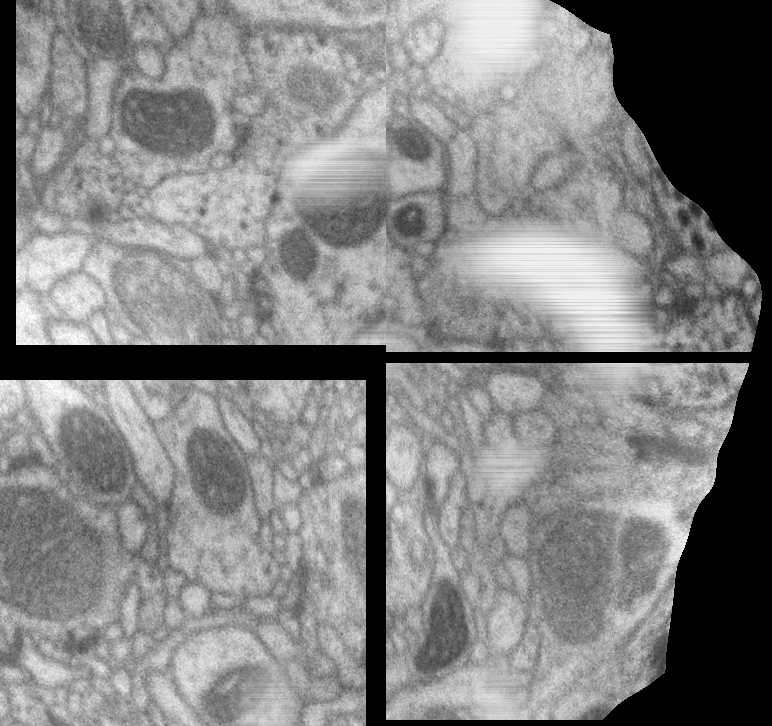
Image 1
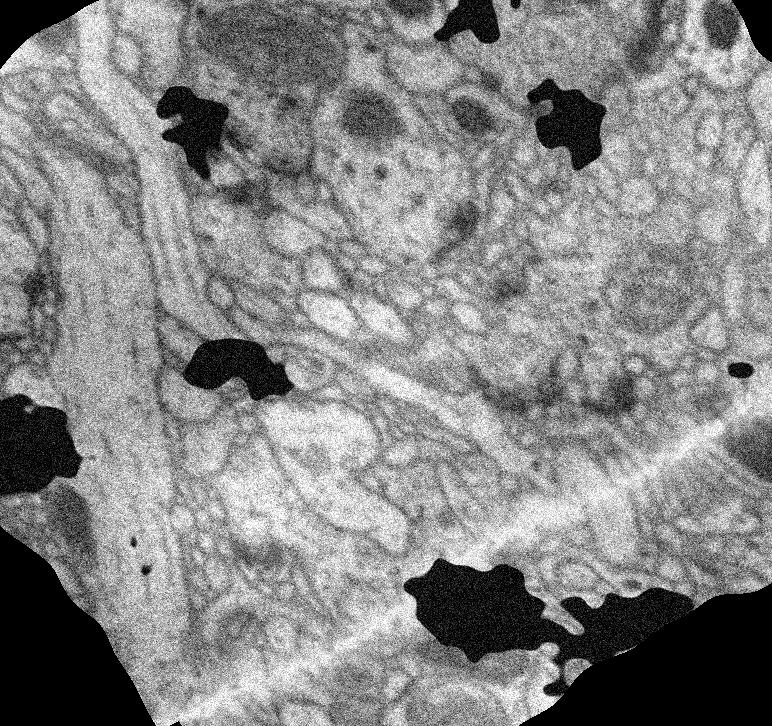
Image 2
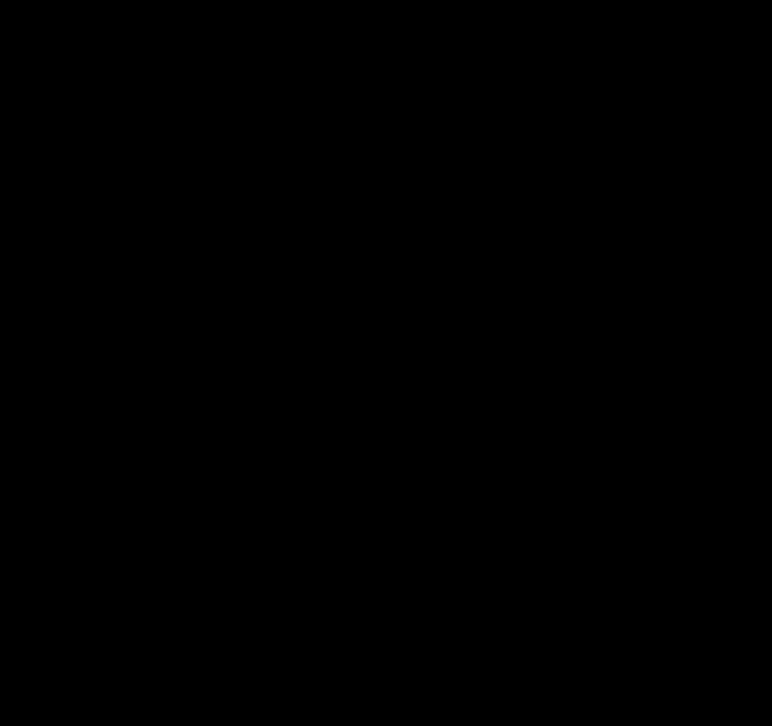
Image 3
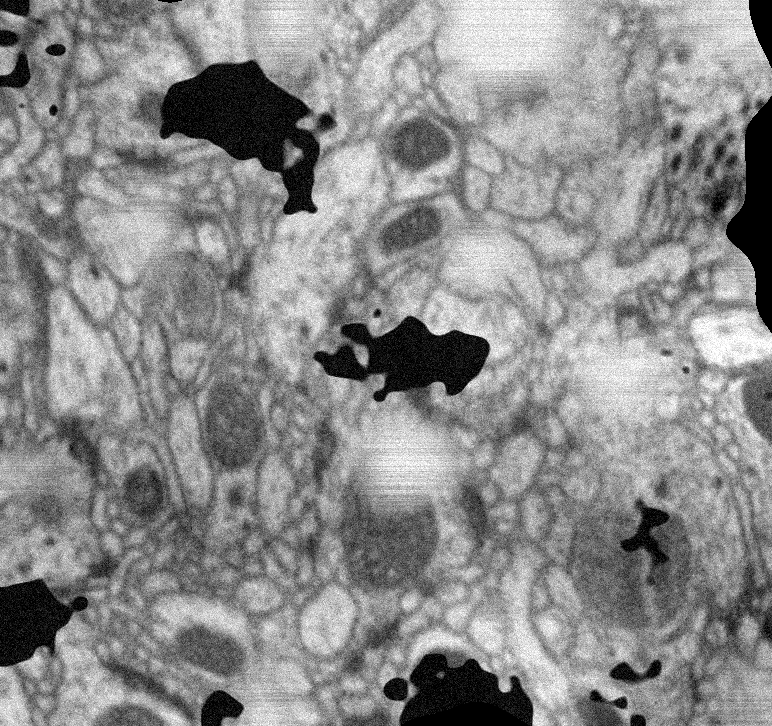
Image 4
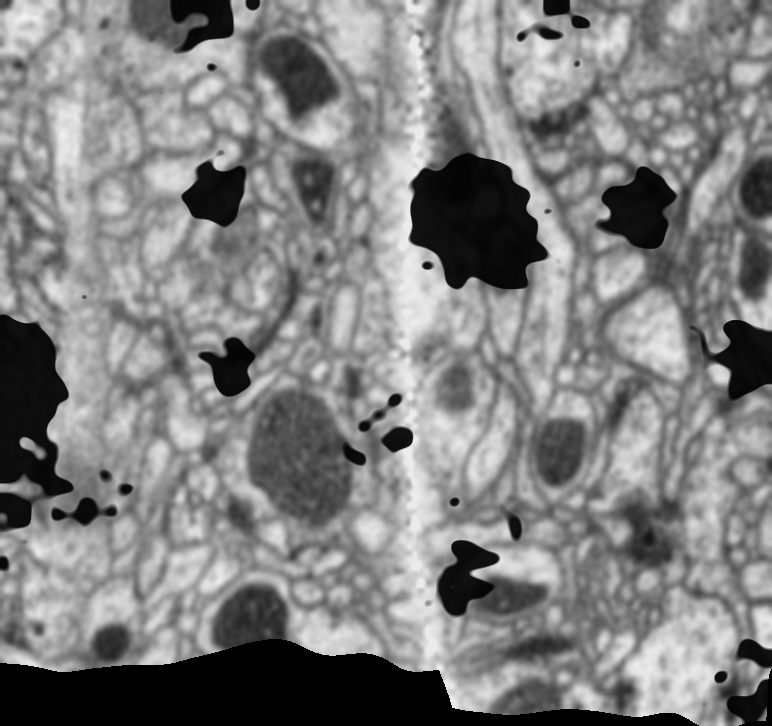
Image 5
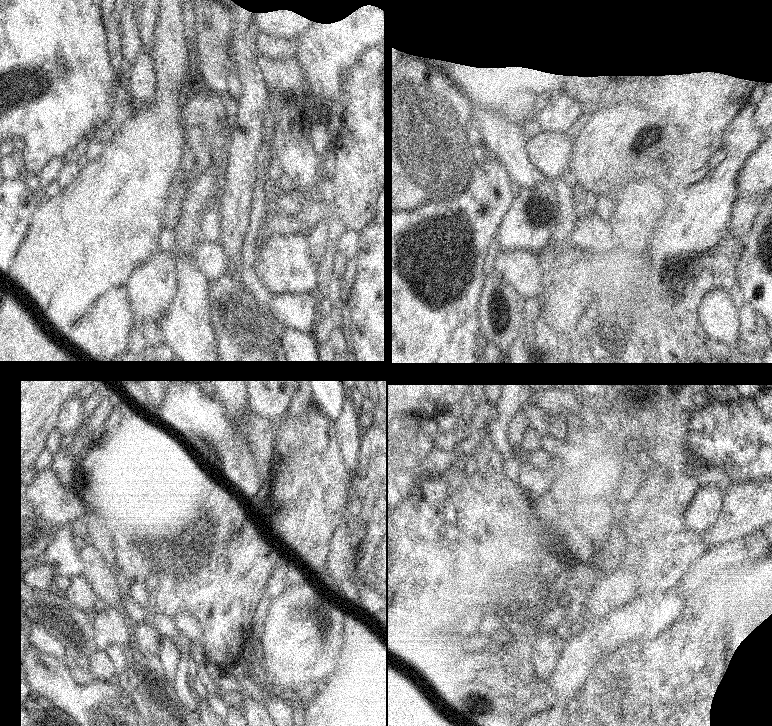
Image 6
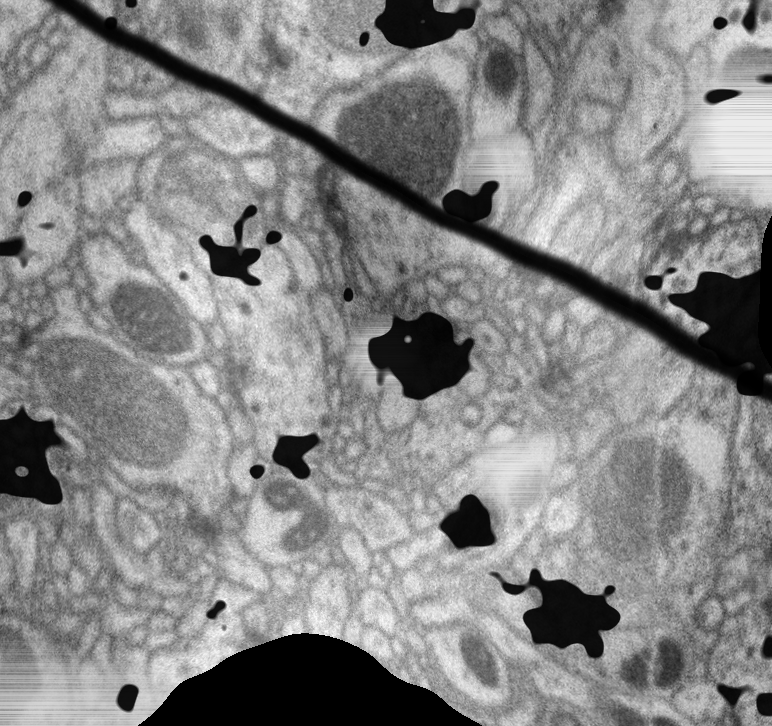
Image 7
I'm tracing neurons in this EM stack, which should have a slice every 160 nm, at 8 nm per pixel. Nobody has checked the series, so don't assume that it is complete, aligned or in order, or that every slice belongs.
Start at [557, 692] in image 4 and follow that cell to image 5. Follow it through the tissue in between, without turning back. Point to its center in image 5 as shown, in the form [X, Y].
[185, 566]

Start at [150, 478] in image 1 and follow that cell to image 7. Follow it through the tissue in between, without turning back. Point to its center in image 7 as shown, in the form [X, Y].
[163, 253]

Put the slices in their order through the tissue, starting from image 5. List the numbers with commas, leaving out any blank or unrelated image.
5, 4, 1, 7, 6, 2

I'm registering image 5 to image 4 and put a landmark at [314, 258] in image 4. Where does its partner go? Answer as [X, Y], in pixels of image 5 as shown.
[381, 188]

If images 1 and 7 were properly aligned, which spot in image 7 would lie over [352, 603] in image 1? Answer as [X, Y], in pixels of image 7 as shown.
[405, 467]

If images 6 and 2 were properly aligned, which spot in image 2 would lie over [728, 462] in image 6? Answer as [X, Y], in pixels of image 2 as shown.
[700, 83]

